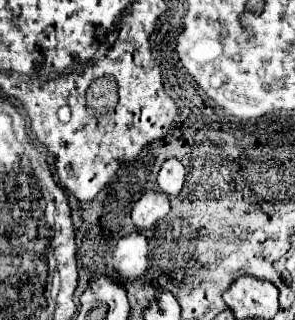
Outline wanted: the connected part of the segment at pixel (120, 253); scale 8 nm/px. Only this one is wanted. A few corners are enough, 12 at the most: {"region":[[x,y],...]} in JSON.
{"region":[[135,231],[117,241],[113,267],[123,283],[145,275],[147,237]]}

